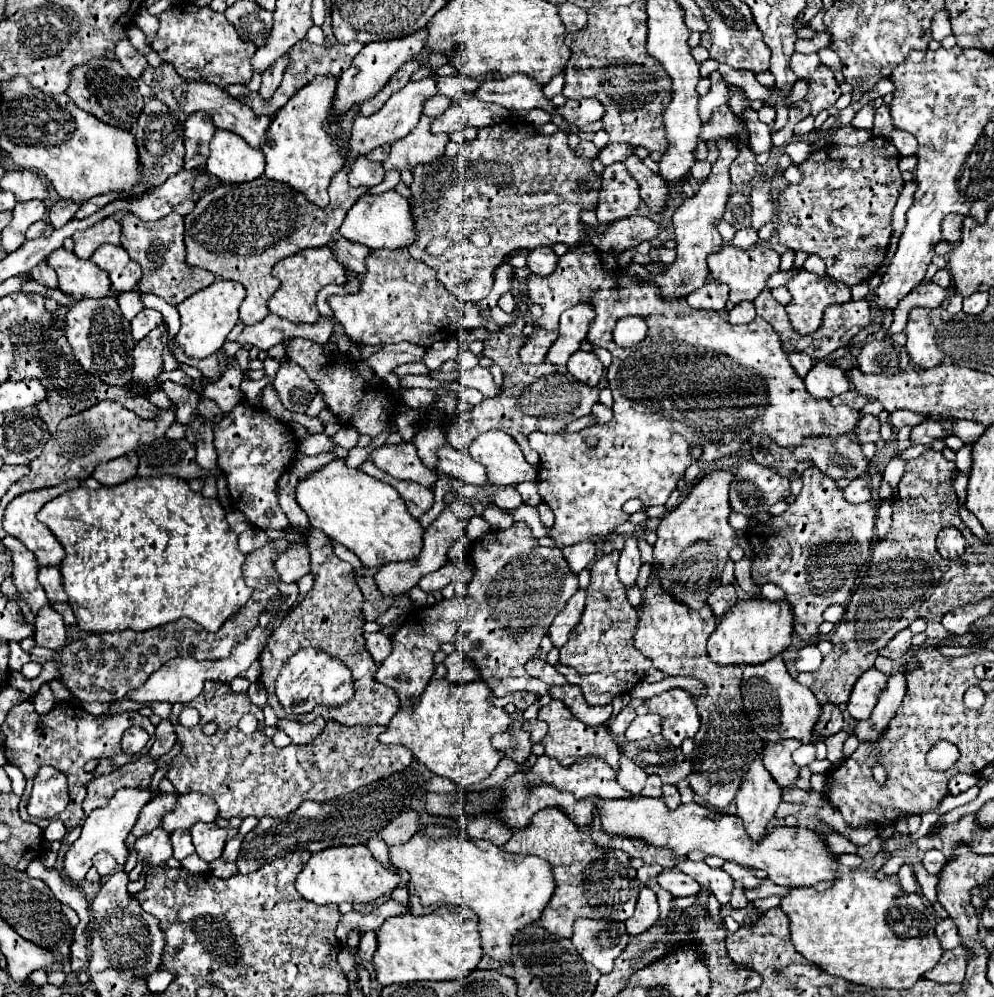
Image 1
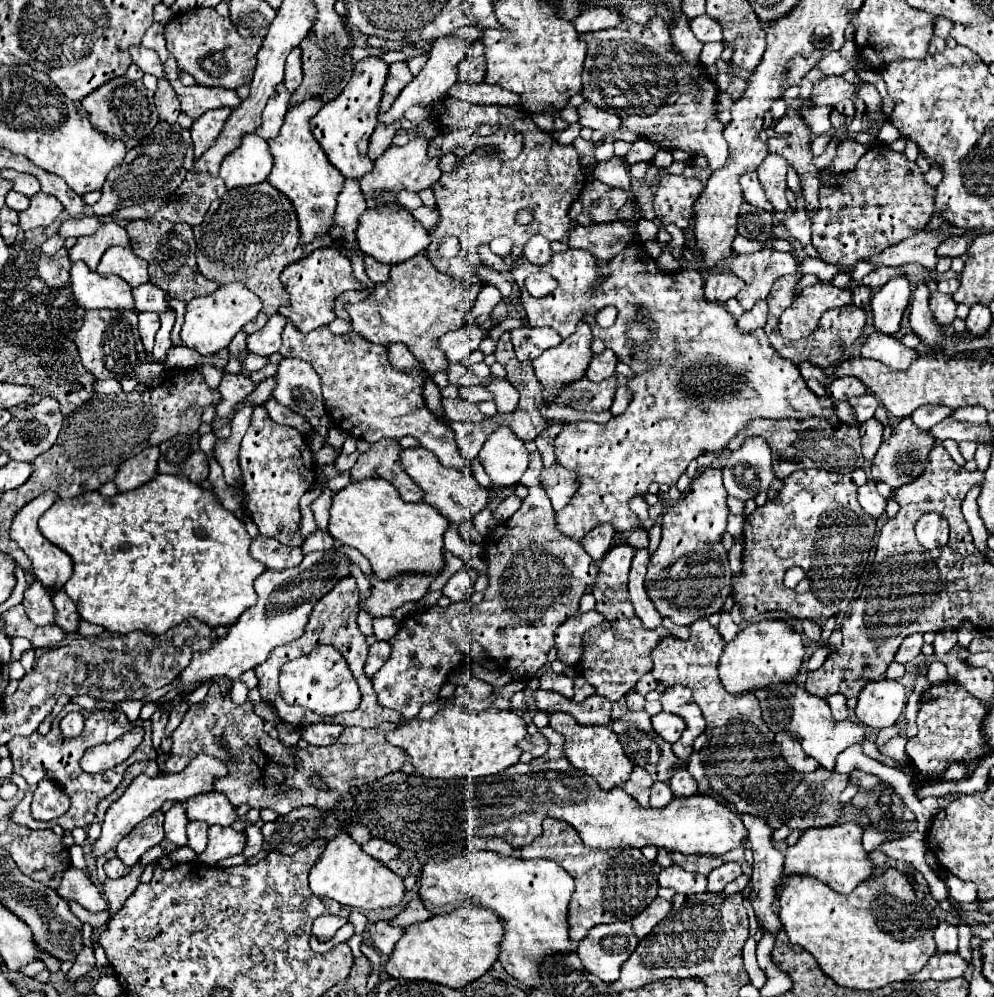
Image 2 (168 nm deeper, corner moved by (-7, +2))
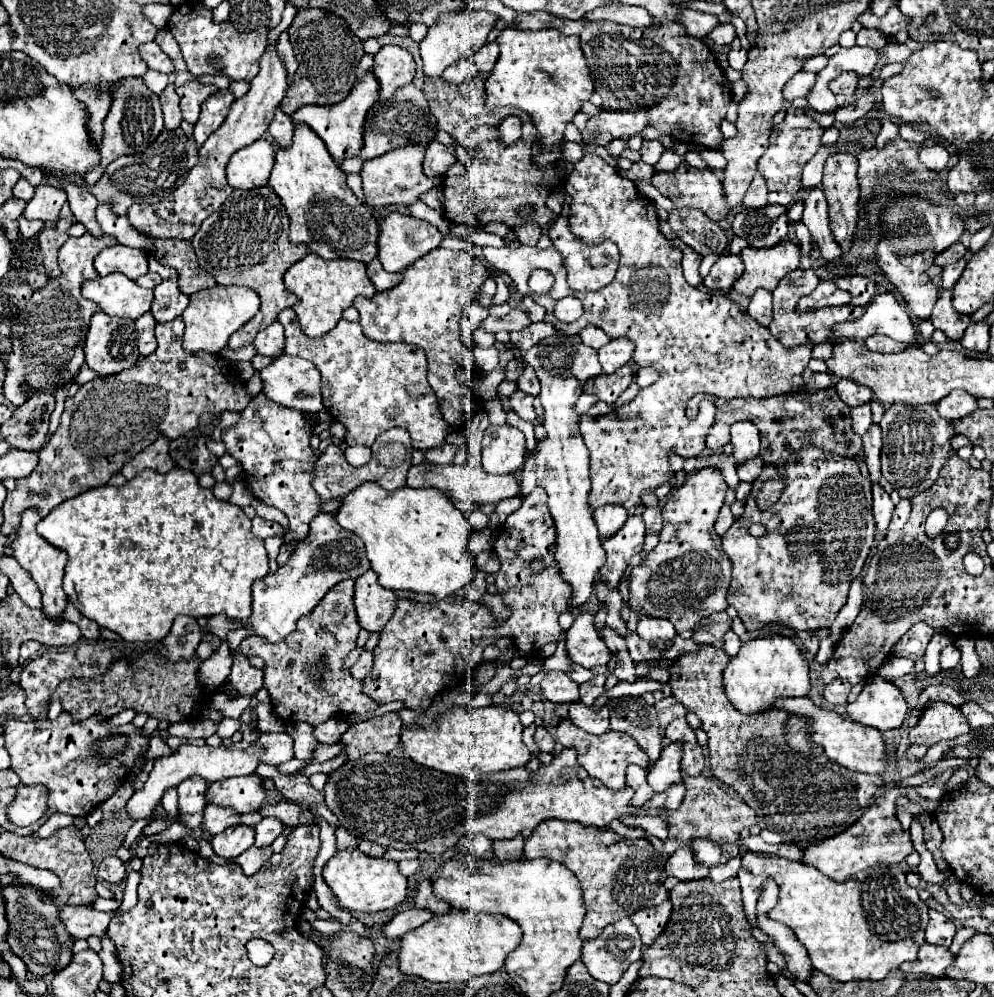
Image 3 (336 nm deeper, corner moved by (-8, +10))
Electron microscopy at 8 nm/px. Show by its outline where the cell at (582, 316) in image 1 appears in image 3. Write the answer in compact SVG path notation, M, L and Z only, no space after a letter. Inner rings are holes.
M571 337L571 339L575 353L571 353L571 365L565 371L565 375L557 375L555 357L553 359L541 357L541 343L533 345L533 349L529 349L527 353L521 353L525 363L529 363L535 369L541 381L539 399L545 409L541 423L547 431L545 439L537 443L535 451L525 461L525 469L521 477L521 493L531 493L535 487L543 487L549 495L549 511L557 529L555 563L559 567L563 581L567 581L573 587L573 595L567 607L569 611L587 603L587 599L593 593L593 579L599 573L599 569L605 565L605 553L593 521L593 511L587 505L587 497L591 491L591 475L589 475L589 453L579 433L581 415L573 413L579 395L583 393L585 381L599 375L603 369L599 365L595 349L585 347L579 337ZM547 363L553 365L553 369L547 369Z

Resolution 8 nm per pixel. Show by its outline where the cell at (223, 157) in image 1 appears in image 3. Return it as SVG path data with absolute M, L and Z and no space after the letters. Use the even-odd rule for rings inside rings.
M259 139L239 149L227 165L227 181L233 189L257 189L267 185L275 163L275 149L269 141Z

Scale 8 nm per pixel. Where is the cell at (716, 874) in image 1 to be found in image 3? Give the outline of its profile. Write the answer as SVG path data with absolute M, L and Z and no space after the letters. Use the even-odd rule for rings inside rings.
M747 851L741 857L741 869L739 869L739 881L743 891L743 909L745 917L751 925L757 925L755 921L755 905L759 899L759 893L767 879L773 879L779 887L779 901L775 909L769 911L769 917L775 921L785 923L795 937L801 941L801 945L809 951L809 957L813 961L813 967L835 981L853 981L853 979L871 979L881 981L891 969L897 969L905 961L915 961L919 947L925 943L925 927L927 927L927 903L919 899L917 889L909 887L905 883L905 873L891 873L883 875L877 881L855 881L849 879L845 883L831 881L827 875L819 873L815 867L789 861L783 857L761 857L761 853Z

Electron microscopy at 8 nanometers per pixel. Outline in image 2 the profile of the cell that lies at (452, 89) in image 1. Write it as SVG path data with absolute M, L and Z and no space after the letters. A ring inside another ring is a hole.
M468 57L458 63L458 81L482 83L484 81L484 57Z

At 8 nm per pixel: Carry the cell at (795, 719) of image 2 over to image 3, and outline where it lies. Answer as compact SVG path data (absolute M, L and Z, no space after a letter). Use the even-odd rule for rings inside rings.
M797 697L797 699L779 699L775 703L779 709L785 709L789 713L799 713L799 715L805 715L813 721L813 729L815 733L809 737L813 743L821 745L825 749L825 755L843 765L845 769L851 769L851 771L861 771L861 773L885 773L887 771L887 753L885 753L885 737L881 731L877 729L871 729L871 727L865 727L865 725L859 725L855 721L847 721L843 719L841 715L837 715L835 711L831 709L823 709L823 707L817 707L809 697Z

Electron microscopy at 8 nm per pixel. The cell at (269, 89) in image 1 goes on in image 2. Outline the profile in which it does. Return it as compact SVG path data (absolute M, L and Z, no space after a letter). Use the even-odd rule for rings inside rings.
M282 83L276 85L276 95L270 97L264 113L262 113L262 125L254 131L256 135L264 137L264 139L270 139L270 137L276 137L278 129L282 127L284 123L284 115L286 115L286 105L290 101L286 101L286 87Z

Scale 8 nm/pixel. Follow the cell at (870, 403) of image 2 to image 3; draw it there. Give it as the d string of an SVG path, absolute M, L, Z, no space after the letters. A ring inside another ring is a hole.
M861 405L861 407L851 409L851 421L853 421L855 433L863 435L871 425L871 409L869 409L869 405Z

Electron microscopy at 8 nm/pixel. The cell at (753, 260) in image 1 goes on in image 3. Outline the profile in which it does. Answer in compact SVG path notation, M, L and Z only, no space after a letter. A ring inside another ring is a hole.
M783 241L769 249L745 247L741 251L745 271L739 277L739 281L735 281L733 289L749 297L759 287L773 291L789 271L799 269L799 257L801 257L799 245L791 241Z

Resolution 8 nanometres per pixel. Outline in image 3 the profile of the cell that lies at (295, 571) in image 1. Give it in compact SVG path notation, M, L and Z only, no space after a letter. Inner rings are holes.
M255 517L253 519L253 527L251 527L251 533L255 535L255 537L259 537L259 539L267 539L267 537L273 537L273 535L277 535L281 531L281 527L277 525L277 523L273 523L273 521L265 521L265 519L261 519L261 517Z

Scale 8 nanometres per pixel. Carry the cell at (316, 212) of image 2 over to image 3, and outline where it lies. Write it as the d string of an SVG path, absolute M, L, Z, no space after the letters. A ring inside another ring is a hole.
M295 127L293 145L289 149L277 149L275 167L269 177L269 187L277 193L289 215L289 241L293 245L307 245L309 251L317 253L323 259L353 259L361 263L371 263L377 257L377 239L379 239L379 221L373 217L371 209L363 205L355 193L345 183L345 173L335 165L325 143L307 127Z

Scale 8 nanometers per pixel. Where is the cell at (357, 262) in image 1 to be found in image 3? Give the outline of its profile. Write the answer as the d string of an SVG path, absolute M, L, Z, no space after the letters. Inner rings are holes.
M373 259L373 261L367 265L367 275L369 275L371 283L375 285L377 293L387 291L387 289L399 285L399 281L401 281L401 277L403 277L403 273L387 273L387 271L383 269L383 265L379 263L379 259Z

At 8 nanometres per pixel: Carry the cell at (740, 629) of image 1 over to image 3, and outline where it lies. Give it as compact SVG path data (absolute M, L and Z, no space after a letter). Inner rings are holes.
M761 637L743 643L741 651L731 657L729 667L723 673L723 685L733 707L743 715L759 715L775 707L779 697L807 697L809 665L799 647L789 637Z

